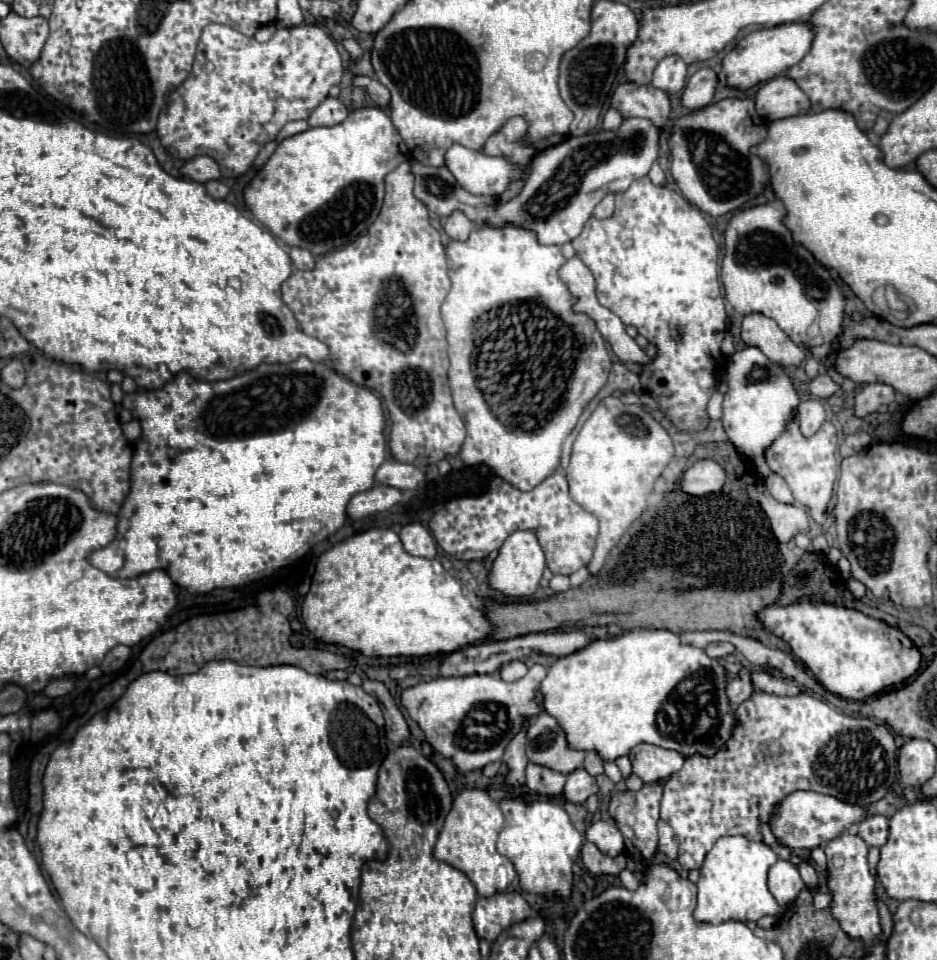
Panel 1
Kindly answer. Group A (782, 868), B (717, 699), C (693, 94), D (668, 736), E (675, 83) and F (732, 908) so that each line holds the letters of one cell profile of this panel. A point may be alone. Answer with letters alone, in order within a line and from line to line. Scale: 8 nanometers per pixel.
A
B D
C
E
F

